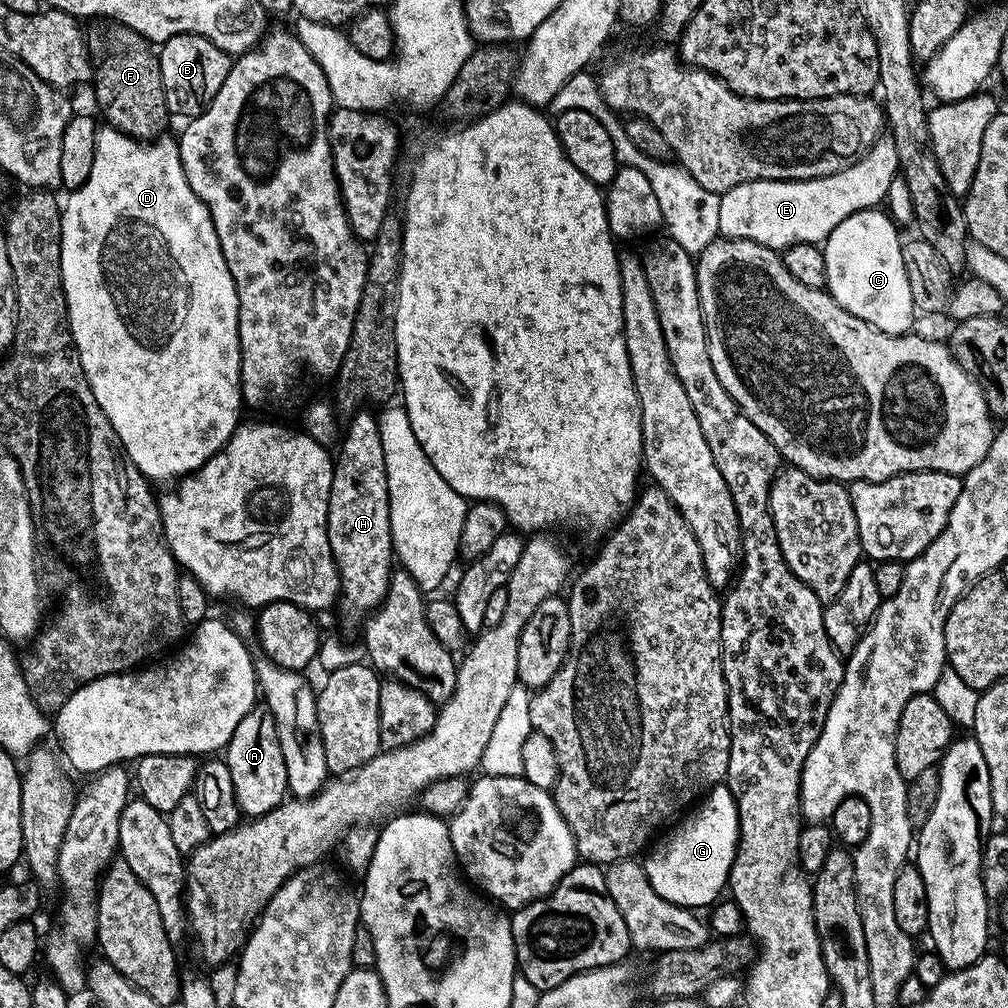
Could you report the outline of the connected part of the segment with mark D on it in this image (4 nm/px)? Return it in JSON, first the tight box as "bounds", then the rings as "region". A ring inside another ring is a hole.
{"bounds":[60,127,242,482],"region":[[[101,127],[96,133],[94,166],[90,166],[90,178],[86,178],[82,187],[71,189],[67,195],[68,201],[63,201],[60,214],[60,269],[72,343],[76,346],[76,353],[80,355],[86,382],[90,382],[90,390],[98,406],[102,406],[102,414],[106,414],[110,426],[114,426],[114,434],[118,434],[120,447],[144,477],[152,482],[183,478],[198,471],[211,456],[215,456],[242,420],[238,290],[234,286],[230,266],[226,266],[214,222],[198,194],[190,190],[190,182],[180,161],[180,145],[173,137],[171,140],[168,134],[161,134],[156,139],[145,142],[122,134],[116,128]]]}

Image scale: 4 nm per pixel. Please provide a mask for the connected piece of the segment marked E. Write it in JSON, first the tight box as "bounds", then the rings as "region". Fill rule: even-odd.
{"bounds":[719,132,899,250],"region":[[[886,132],[850,167],[832,175],[808,180],[755,180],[731,187],[719,195],[719,230],[725,239],[756,241],[777,250],[796,243],[817,245],[850,214],[879,207],[899,172],[896,142]]]}

